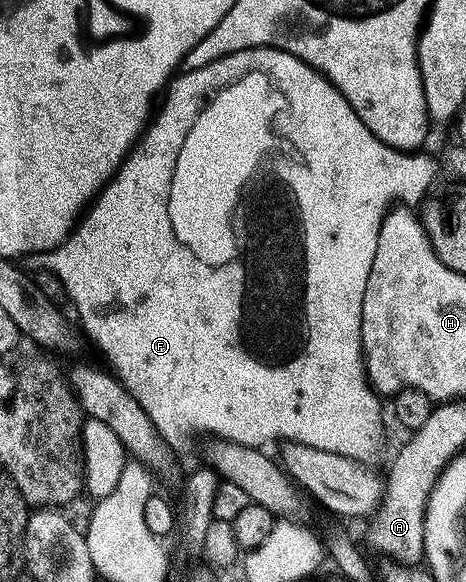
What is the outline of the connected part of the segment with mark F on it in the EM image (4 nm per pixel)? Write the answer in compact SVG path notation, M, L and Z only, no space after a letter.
M273 47L243 49L234 54L223 56L203 68L195 68L194 70L178 73L168 83L167 93L164 98L165 103L162 104L161 111L159 111L159 106L155 117L146 125L139 141L126 154L123 161L121 161L121 166L114 172L113 177L106 182L100 194L89 203L77 225L69 231L68 236L62 240L59 246L55 247L54 250L48 251L47 259L49 258L49 261L47 261L47 267L55 276L59 276L59 280L65 289L66 299L70 303L73 301L74 308L81 313L81 326L89 333L90 340L105 353L106 360L110 362L108 365L115 371L116 377L121 379L122 386L127 392L131 392L131 396L135 396L135 400L139 400L139 404L147 412L147 416L151 418L157 431L160 432L162 438L174 451L184 448L185 430L189 434L213 434L209 436L217 440L238 442L244 446L248 446L254 440L257 440L253 438L259 437L260 434L278 434L278 439L281 440L293 439L296 442L310 445L312 448L322 449L323 452L338 453L339 456L350 457L353 461L373 464L373 461L377 458L377 450L369 443L368 434L381 434L384 432L385 426L381 423L382 399L377 391L369 385L369 376L365 372L365 359L361 352L363 293L366 292L367 277L370 276L371 264L374 263L381 221L393 204L391 202L399 200L401 202L398 203L406 207L418 207L426 199L427 195L425 194L432 186L439 172L438 162L431 155L425 154L426 151L423 150L395 150L383 144L359 120L358 114L351 108L346 98L321 73L311 68L305 61L291 56L285 50L277 50Z

